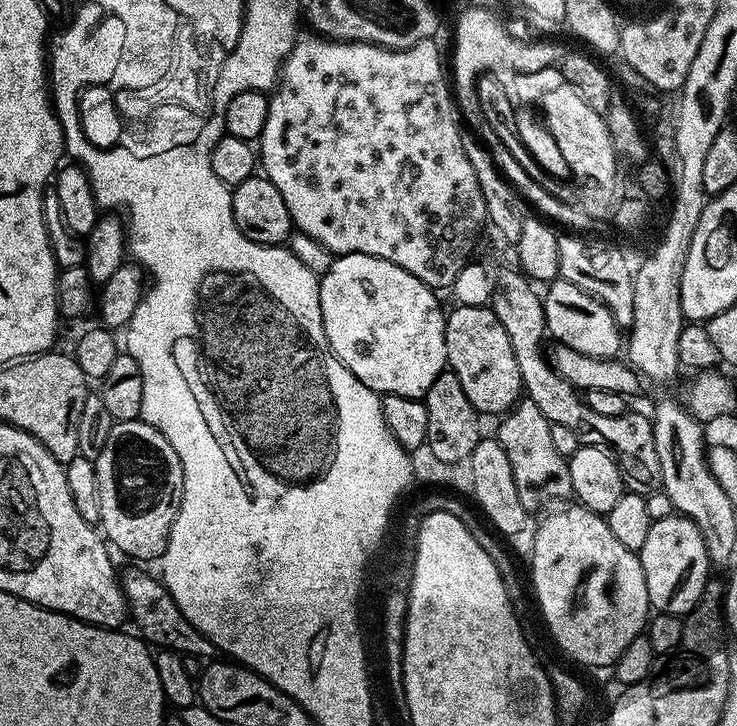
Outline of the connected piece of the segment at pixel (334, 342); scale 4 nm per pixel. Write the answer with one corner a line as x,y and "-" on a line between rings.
357,252
336,256
319,281
323,328
335,356
360,382
378,394
396,393
400,397
423,399
435,378
447,367
446,314
436,298
437,293
414,278
414,274
402,270
402,266

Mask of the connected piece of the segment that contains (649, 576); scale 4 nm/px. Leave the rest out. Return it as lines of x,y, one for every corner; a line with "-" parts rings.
679,514
654,520
650,526
650,534
646,534
646,542
642,542
638,555
646,574
649,605
656,612
681,618
687,616
699,604
700,597
704,595
704,587
710,582
706,542
696,523
688,516

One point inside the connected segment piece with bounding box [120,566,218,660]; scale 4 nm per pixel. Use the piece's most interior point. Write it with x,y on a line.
156,614

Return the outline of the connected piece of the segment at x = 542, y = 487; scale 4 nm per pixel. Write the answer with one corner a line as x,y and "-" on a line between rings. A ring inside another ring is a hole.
521,399
499,417
498,423
500,425
494,432
494,439
500,443
502,450
506,450
510,470
514,470
514,486
518,486
518,498
522,498
522,506
535,510
543,504
555,505
557,502
567,501
564,499
572,496
568,457
558,454
554,438
550,434
552,425
538,410
538,406
534,406
530,399

